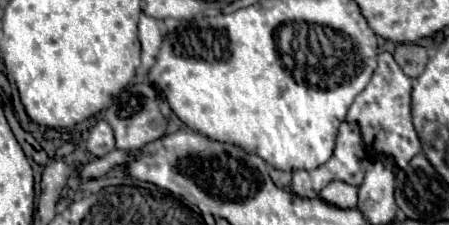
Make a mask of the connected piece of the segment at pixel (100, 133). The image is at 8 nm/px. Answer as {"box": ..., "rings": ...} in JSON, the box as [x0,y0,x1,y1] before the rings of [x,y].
{"box":[86,121,116,157],"rings":[[[98,121],[92,131],[90,137],[86,141],[86,149],[94,155],[94,157],[104,157],[108,155],[112,149],[116,149],[114,143],[114,135],[112,135],[112,127],[106,121]]]}

